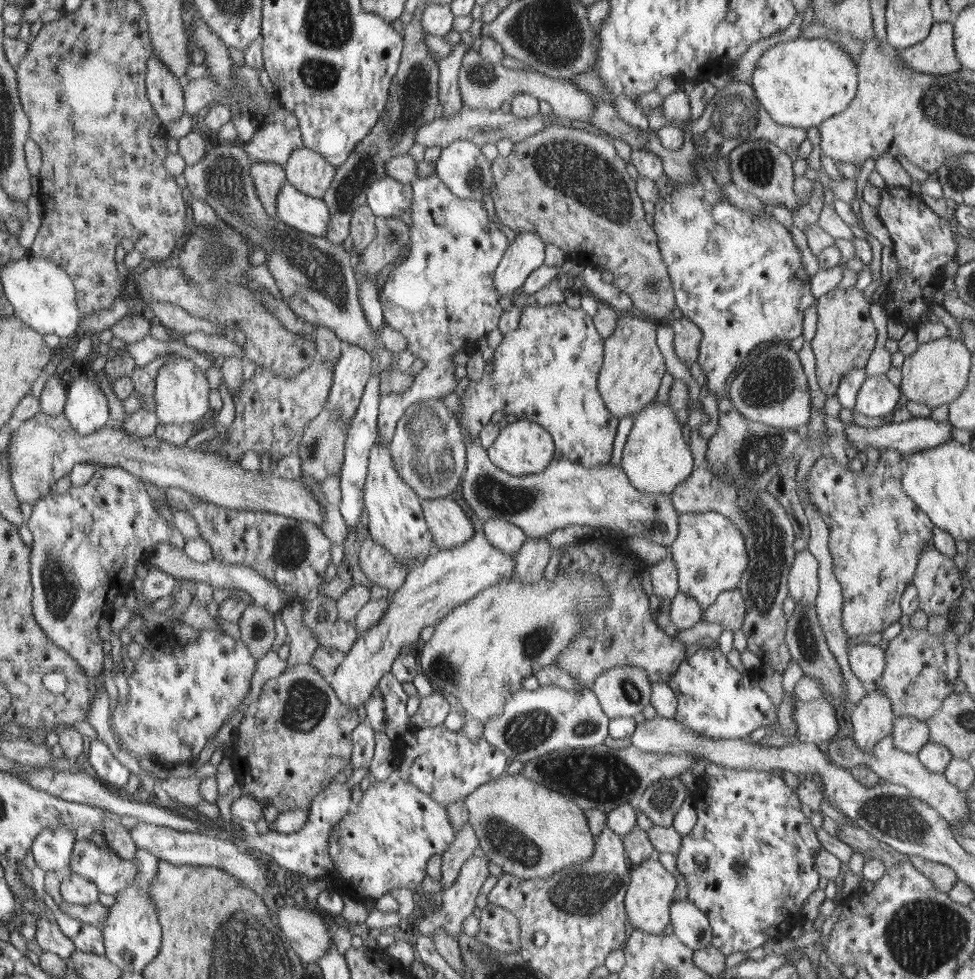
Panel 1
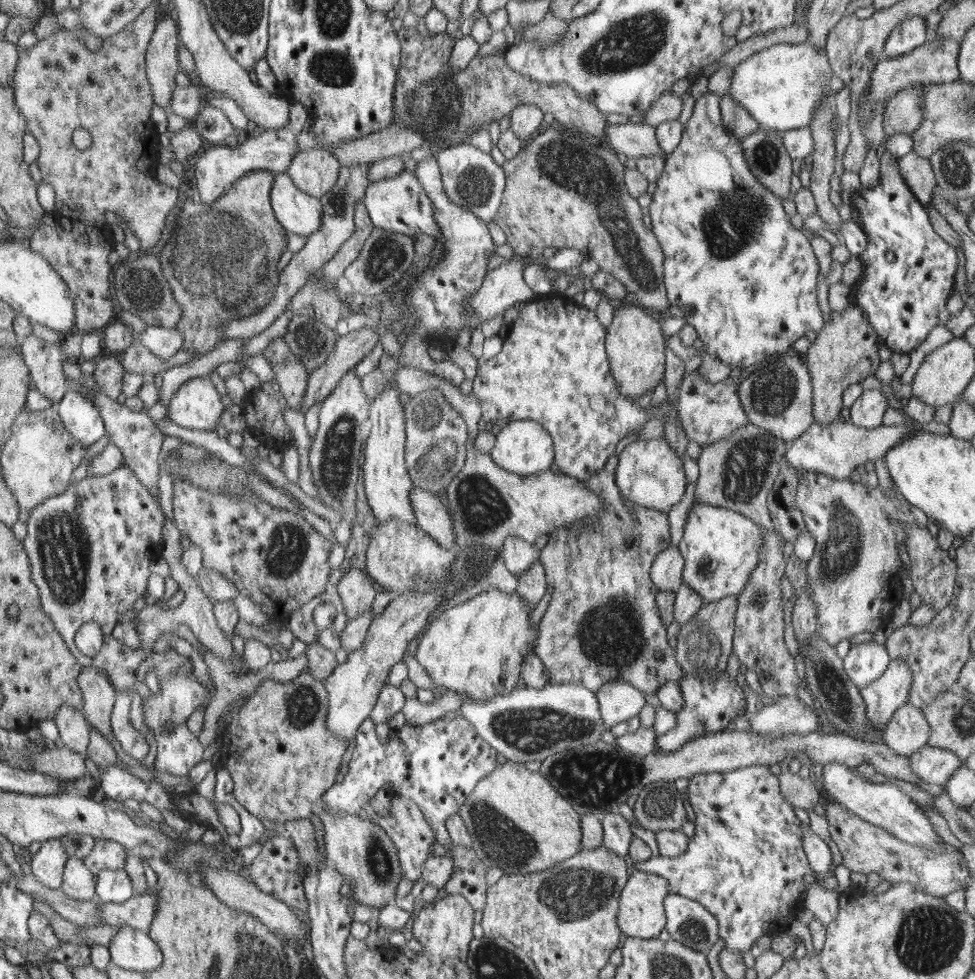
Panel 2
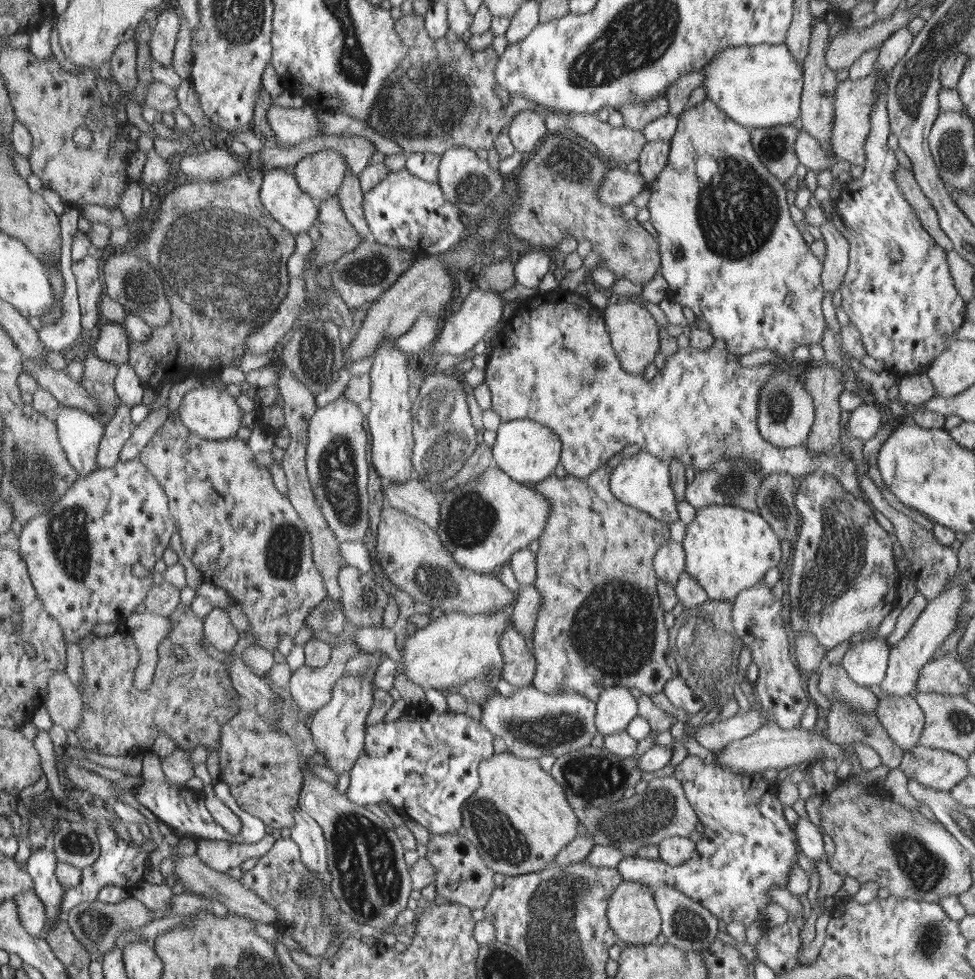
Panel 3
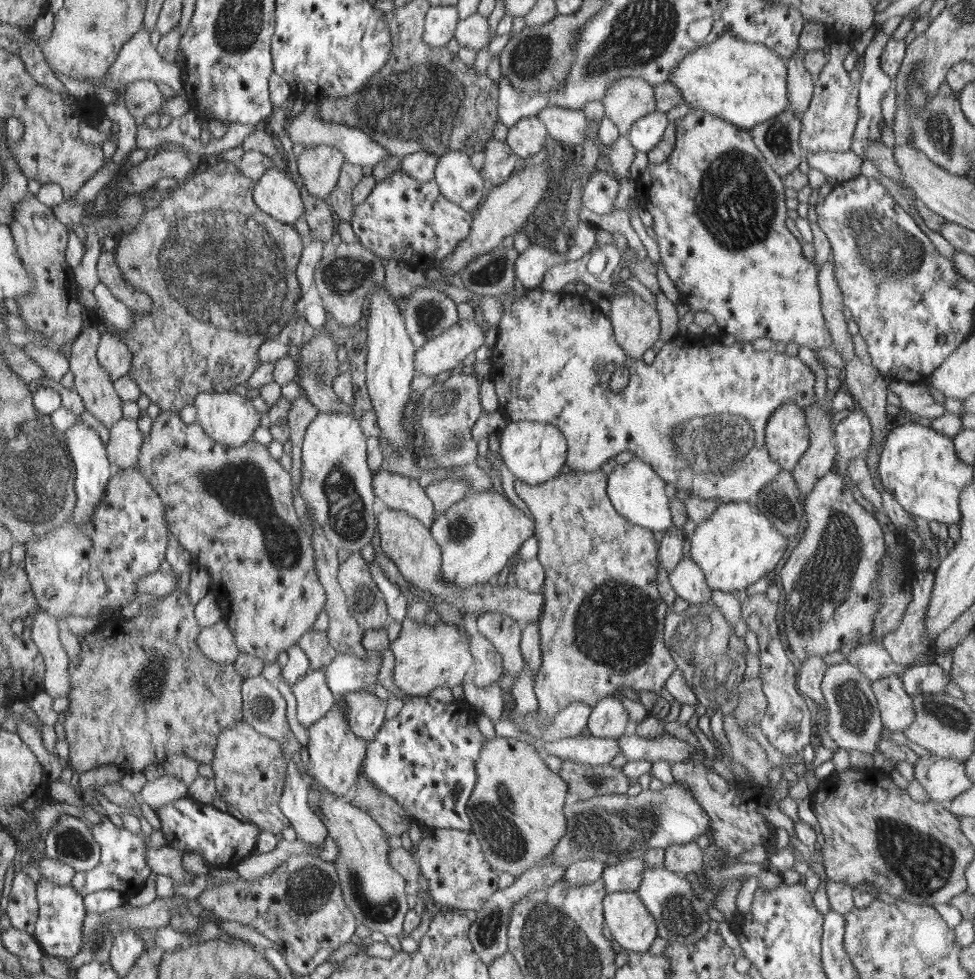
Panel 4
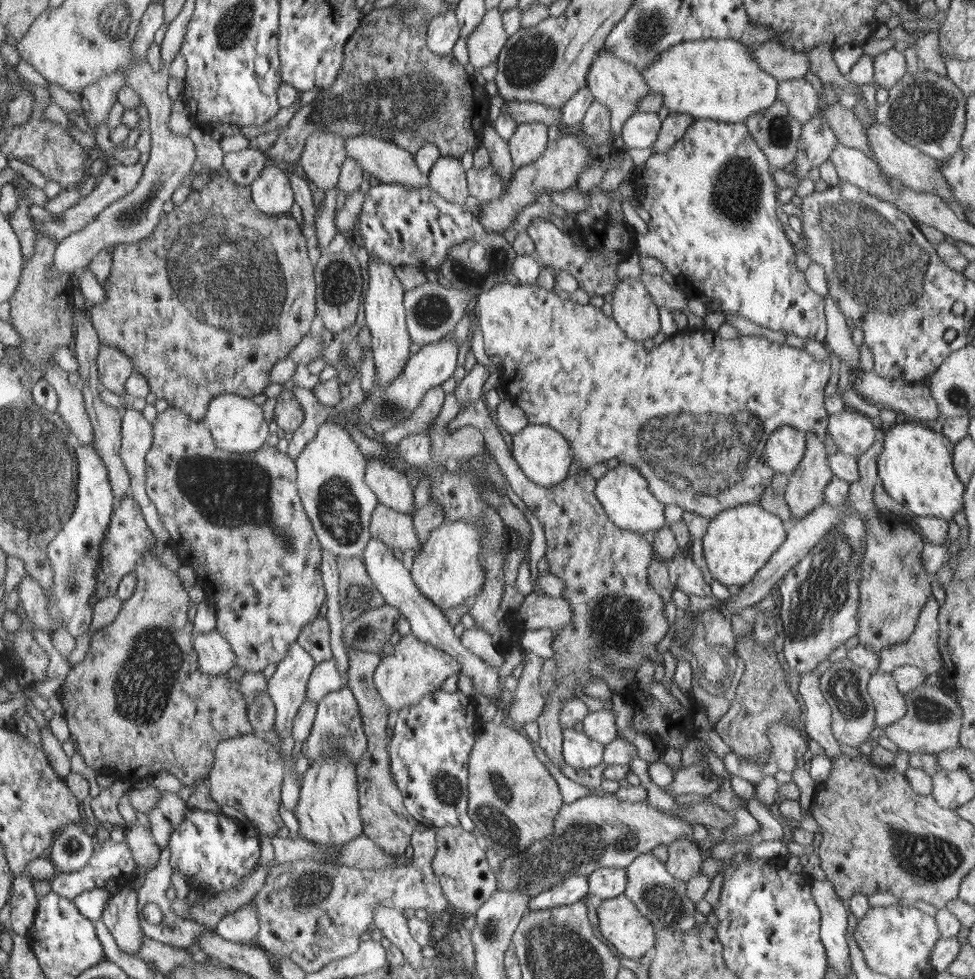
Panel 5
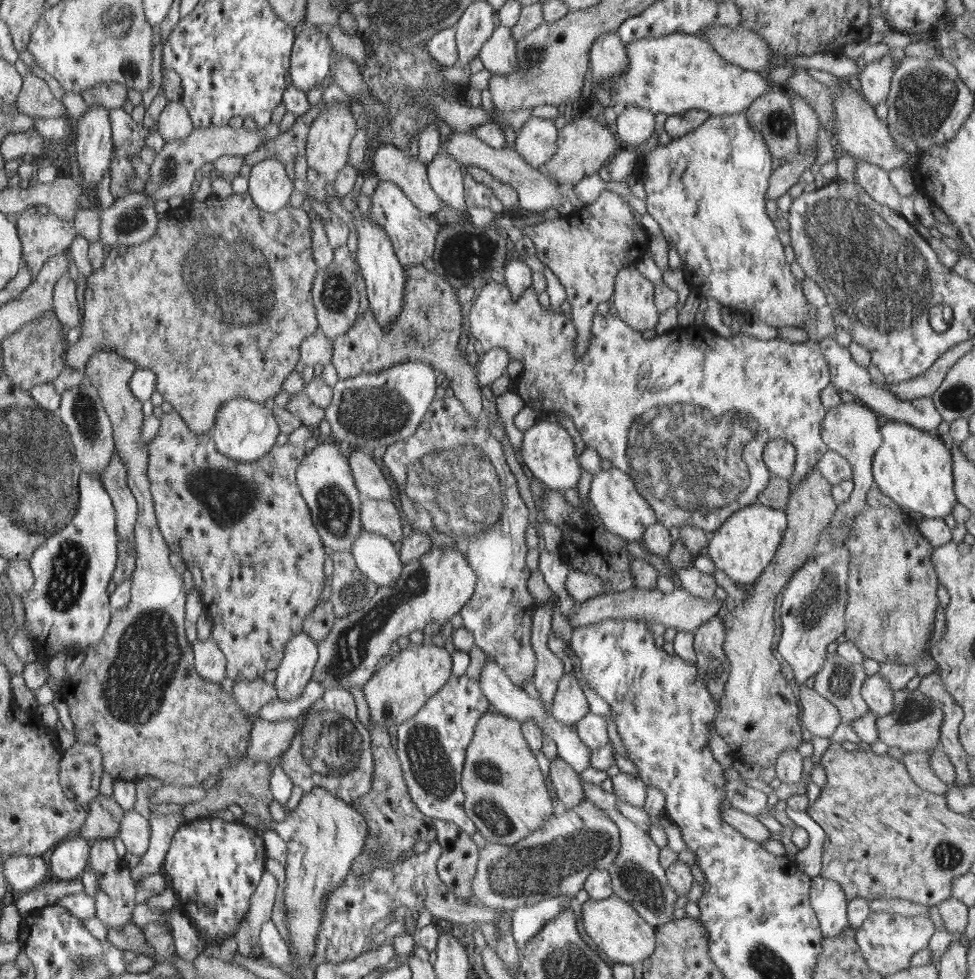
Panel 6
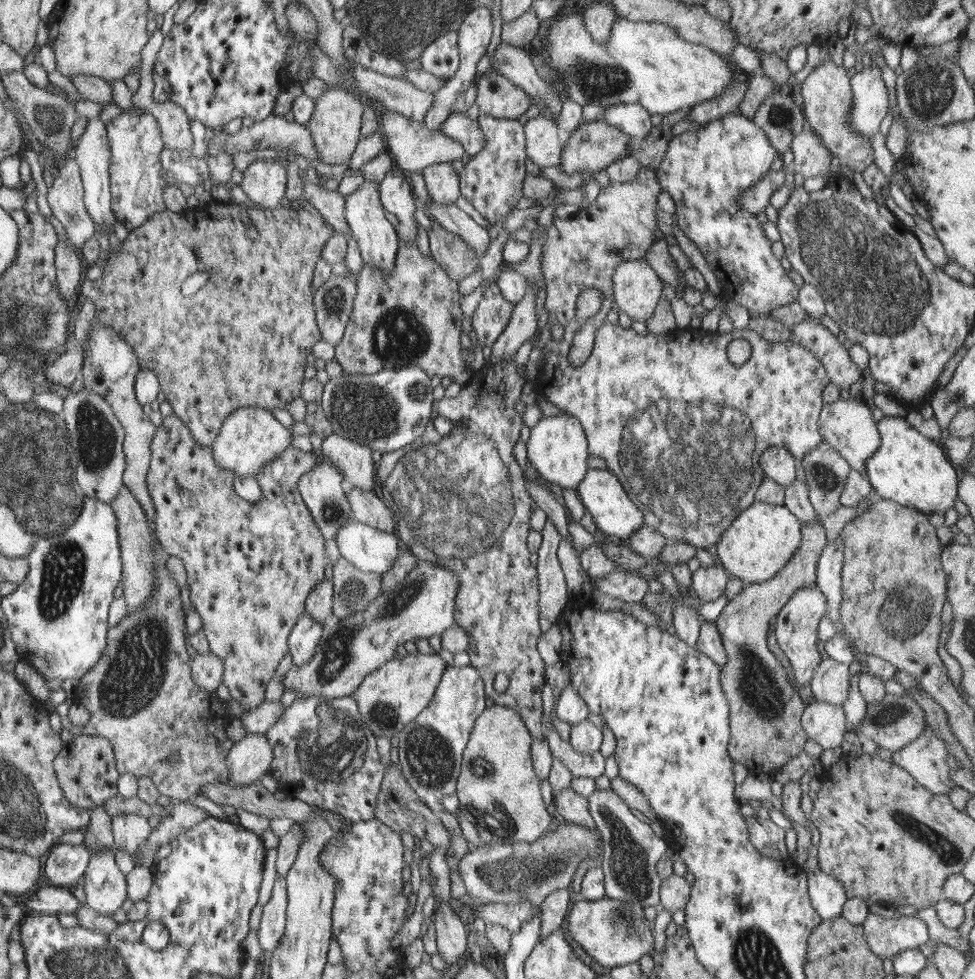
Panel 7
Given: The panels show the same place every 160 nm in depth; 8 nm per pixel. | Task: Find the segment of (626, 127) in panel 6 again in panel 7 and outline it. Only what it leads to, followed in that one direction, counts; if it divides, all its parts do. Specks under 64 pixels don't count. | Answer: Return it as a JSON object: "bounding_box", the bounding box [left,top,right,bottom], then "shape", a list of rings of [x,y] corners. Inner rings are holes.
{"bounding_box":[599,103,652,138],"shape":[[[621,103],[605,107],[599,119],[613,128],[622,130],[631,138],[643,138],[652,127],[649,116],[639,103]]]}

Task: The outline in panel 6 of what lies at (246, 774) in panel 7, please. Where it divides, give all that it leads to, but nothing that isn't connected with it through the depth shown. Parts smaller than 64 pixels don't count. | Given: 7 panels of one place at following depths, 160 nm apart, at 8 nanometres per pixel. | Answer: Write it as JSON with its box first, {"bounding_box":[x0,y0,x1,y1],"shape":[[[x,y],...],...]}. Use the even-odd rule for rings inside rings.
{"bounding_box":[244,718,295,763],"shape":[[[257,718],[252,722],[251,736],[244,758],[251,763],[270,762],[290,745],[295,734],[294,719],[268,721]]]}

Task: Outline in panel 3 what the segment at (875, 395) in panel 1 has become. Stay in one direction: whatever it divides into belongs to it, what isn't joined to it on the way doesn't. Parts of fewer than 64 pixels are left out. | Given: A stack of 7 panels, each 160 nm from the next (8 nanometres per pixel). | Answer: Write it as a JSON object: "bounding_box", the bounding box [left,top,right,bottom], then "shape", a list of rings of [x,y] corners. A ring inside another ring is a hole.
{"bounding_box":[845,400,881,440],"shape":[[[864,400],[857,408],[854,408],[845,424],[845,433],[859,440],[869,440],[878,432],[881,416],[877,411],[876,402]]]}

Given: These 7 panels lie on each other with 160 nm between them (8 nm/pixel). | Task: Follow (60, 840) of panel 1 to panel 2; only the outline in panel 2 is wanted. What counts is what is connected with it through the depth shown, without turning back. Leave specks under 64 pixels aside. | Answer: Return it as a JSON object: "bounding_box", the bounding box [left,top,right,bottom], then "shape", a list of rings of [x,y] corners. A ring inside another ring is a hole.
{"bounding_box":[29,839,68,889],"shape":[[[59,839],[43,841],[29,862],[32,875],[47,888],[57,889],[61,884],[68,857]]]}

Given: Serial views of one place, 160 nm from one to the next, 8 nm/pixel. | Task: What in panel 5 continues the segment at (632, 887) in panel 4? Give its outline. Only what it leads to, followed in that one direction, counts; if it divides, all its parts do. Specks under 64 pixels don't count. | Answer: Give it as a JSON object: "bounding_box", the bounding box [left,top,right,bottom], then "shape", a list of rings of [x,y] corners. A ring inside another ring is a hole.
{"bounding_box":[586,866,626,901],"shape":[[[601,866],[592,870],[587,876],[588,889],[586,894],[593,896],[596,901],[605,901],[622,894],[626,885],[625,869],[621,867]]]}

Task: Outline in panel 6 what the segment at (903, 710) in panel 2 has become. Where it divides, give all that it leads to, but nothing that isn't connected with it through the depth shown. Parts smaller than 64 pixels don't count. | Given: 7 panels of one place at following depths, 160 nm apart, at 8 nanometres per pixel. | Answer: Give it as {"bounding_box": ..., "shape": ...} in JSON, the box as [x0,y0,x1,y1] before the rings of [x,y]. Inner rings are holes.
{"bounding_box":[860,673,893,717],"shape":[[[878,673],[864,678],[860,686],[860,695],[868,710],[876,717],[890,713],[893,708],[892,690]]]}

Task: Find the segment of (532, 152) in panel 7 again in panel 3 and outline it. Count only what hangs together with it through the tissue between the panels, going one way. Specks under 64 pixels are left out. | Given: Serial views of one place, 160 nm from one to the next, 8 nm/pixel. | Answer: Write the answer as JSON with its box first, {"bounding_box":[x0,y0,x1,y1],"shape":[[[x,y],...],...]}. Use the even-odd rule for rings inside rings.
{"bounding_box":[508,109,547,152],"shape":[[[521,109],[508,124],[508,137],[514,150],[531,152],[547,135],[544,117],[529,109]]]}

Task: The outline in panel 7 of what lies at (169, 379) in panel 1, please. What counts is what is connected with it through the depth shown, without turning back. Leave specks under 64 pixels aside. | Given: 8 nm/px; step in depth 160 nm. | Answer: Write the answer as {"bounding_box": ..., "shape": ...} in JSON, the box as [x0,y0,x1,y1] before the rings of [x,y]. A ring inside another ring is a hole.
{"bounding_box":[211,406,291,477],"shape":[[[241,406],[228,414],[211,445],[216,466],[230,470],[235,477],[258,476],[265,464],[274,460],[291,444],[291,434],[269,412],[259,407]]]}

